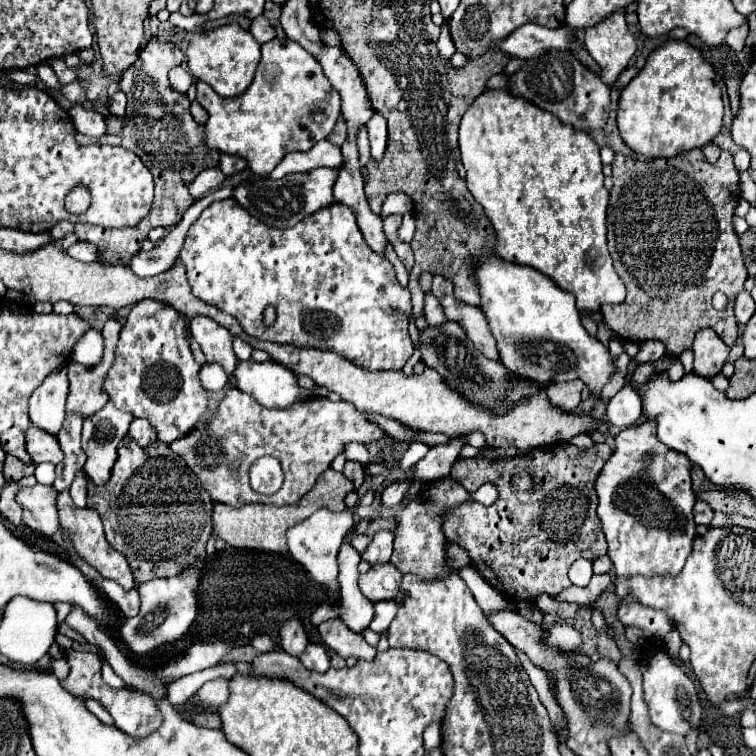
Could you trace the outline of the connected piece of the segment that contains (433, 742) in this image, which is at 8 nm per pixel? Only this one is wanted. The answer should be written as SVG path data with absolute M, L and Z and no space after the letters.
M432 722L424 730L424 748L426 750L432 750L436 746L440 746L440 724L438 722Z

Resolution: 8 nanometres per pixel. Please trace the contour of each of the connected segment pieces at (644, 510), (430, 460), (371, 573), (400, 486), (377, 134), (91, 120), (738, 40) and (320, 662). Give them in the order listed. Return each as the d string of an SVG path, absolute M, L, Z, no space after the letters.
M646 420L640 426L630 426L622 430L616 438L616 446L608 462L604 464L594 488L598 494L598 518L602 524L602 532L608 540L608 556L614 564L614 572L618 576L654 576L654 574L678 574L692 552L692 542L696 536L696 524L692 520L692 508L696 504L696 496L692 492L692 462L688 456L666 448L656 436L654 420Z
M454 436L446 444L432 446L428 454L414 466L414 476L420 482L430 482L434 478L450 474L454 460L460 458L460 450L464 448L464 436Z
M374 564L366 574L360 574L358 588L370 602L392 600L398 594L402 574L388 564Z
M396 482L396 484L386 486L386 490L382 492L382 508L394 508L394 506L398 506L404 500L408 488L410 488L408 482Z
M378 112L372 114L372 118L366 122L366 130L368 130L368 140L370 140L370 152L372 154L382 154L386 150L386 118Z
M80 104L72 106L70 110L70 118L72 118L72 124L74 124L74 130L76 132L84 132L86 136L92 136L92 138L100 138L106 134L106 124L104 124L104 116L96 110L86 110L82 108Z
M742 24L738 28L732 28L726 36L726 44L732 48L732 50L742 50L744 48L744 40L746 40L746 34L748 34L748 24Z
M308 644L306 652L302 652L302 656L298 656L298 660L304 664L304 668L314 670L314 672L326 672L330 668L328 654L320 644Z

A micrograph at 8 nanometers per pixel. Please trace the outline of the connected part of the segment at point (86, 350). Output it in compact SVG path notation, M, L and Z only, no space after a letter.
M90 328L74 346L72 350L72 360L86 366L86 368L94 368L100 360L102 360L102 350L104 350L104 342L102 342L102 334L100 330Z

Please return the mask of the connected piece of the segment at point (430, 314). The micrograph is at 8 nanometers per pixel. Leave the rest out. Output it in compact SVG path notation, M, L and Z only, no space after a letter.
M426 292L426 298L424 298L424 316L426 316L428 324L444 324L446 322L442 306L430 292Z

